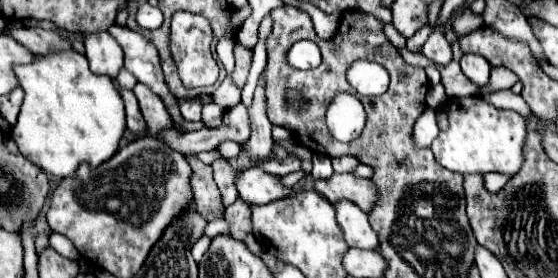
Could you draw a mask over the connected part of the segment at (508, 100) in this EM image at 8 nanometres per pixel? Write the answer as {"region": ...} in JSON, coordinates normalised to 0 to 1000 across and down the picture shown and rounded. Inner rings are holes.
{"region":[[[914,320],[907,327],[885,327],[885,335],[857,335],[860,349],[867,349],[867,363],[875,363],[878,378],[892,385],[892,392],[918,392],[918,399],[928,399],[939,428],[946,428],[953,406],[950,406],[950,385],[943,378],[943,363],[932,349],[932,342],[921,342]]]}

